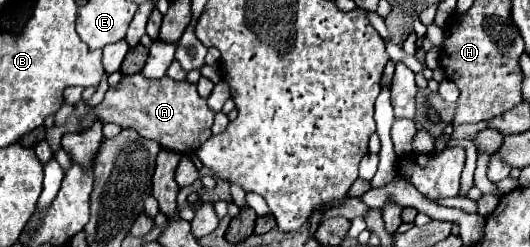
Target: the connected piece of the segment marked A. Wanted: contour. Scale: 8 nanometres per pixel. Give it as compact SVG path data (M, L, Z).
M126 75L116 87L108 87L104 101L90 109L84 117L80 117L78 127L86 131L94 125L94 121L116 123L122 129L136 129L142 137L158 141L164 149L188 155L196 151L212 133L214 113L208 109L206 99L202 99L196 91L196 85L186 81L174 81L170 77L162 77L160 81L148 81L146 77Z

